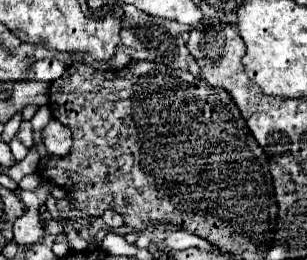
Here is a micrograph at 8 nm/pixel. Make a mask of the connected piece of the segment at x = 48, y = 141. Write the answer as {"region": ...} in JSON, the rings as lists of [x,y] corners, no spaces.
{"region":[[[50,120],[44,128],[42,128],[42,142],[46,146],[46,150],[50,154],[56,156],[66,156],[70,146],[72,146],[72,134],[70,130],[60,124],[58,120]]]}

